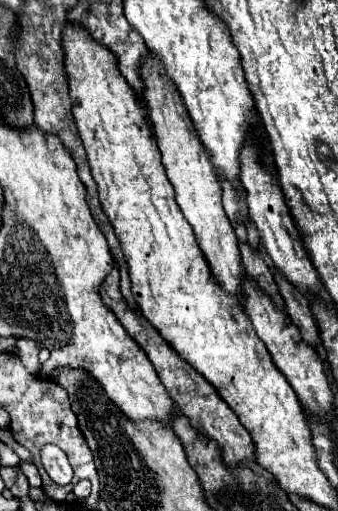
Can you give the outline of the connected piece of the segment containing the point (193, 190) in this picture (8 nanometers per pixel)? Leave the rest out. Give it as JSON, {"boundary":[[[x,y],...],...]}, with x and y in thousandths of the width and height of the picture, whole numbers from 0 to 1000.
{"boundary":[[[444,106],[444,114],[420,125],[420,153],[432,164],[426,192],[444,207],[438,211],[444,235],[456,247],[467,290],[479,297],[479,321],[491,329],[503,360],[521,372],[521,395],[527,395],[544,427],[574,446],[586,481],[604,493],[604,505],[627,528],[627,540],[651,552],[651,560],[669,568],[669,575],[680,575],[710,595],[722,595],[716,556],[728,548],[728,532],[722,532],[710,489],[704,489],[704,466],[692,458],[680,431],[663,419],[657,364],[633,344],[633,329],[615,313],[615,301],[609,301],[598,278],[586,274],[586,262],[562,239],[562,227],[550,223],[550,211],[538,204],[538,192],[533,192],[515,160],[467,129],[467,117],[456,106]]]}

